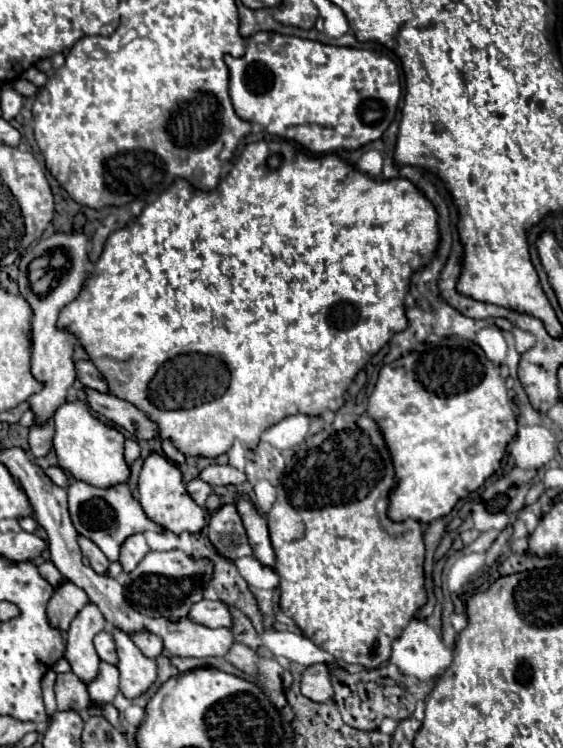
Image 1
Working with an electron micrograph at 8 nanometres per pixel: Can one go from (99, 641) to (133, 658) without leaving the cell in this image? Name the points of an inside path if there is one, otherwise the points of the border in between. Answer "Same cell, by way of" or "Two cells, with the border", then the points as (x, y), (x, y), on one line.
Two cells, with the border (108, 630), (112, 633), (112, 636), (114, 637), (116, 643), (116, 650), (118, 653), (117, 666)

